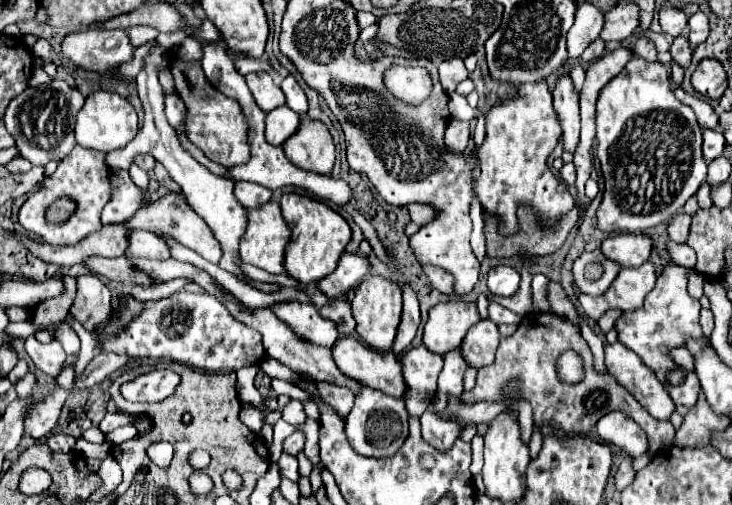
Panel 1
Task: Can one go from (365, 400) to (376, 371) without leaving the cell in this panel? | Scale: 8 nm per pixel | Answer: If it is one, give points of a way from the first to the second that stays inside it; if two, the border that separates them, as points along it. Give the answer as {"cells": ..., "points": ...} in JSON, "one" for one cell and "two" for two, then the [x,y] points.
{"cells":"two","points":[[360,383],[366,384],[368,387],[374,388],[375,390],[380,390],[385,394],[402,398]]}

